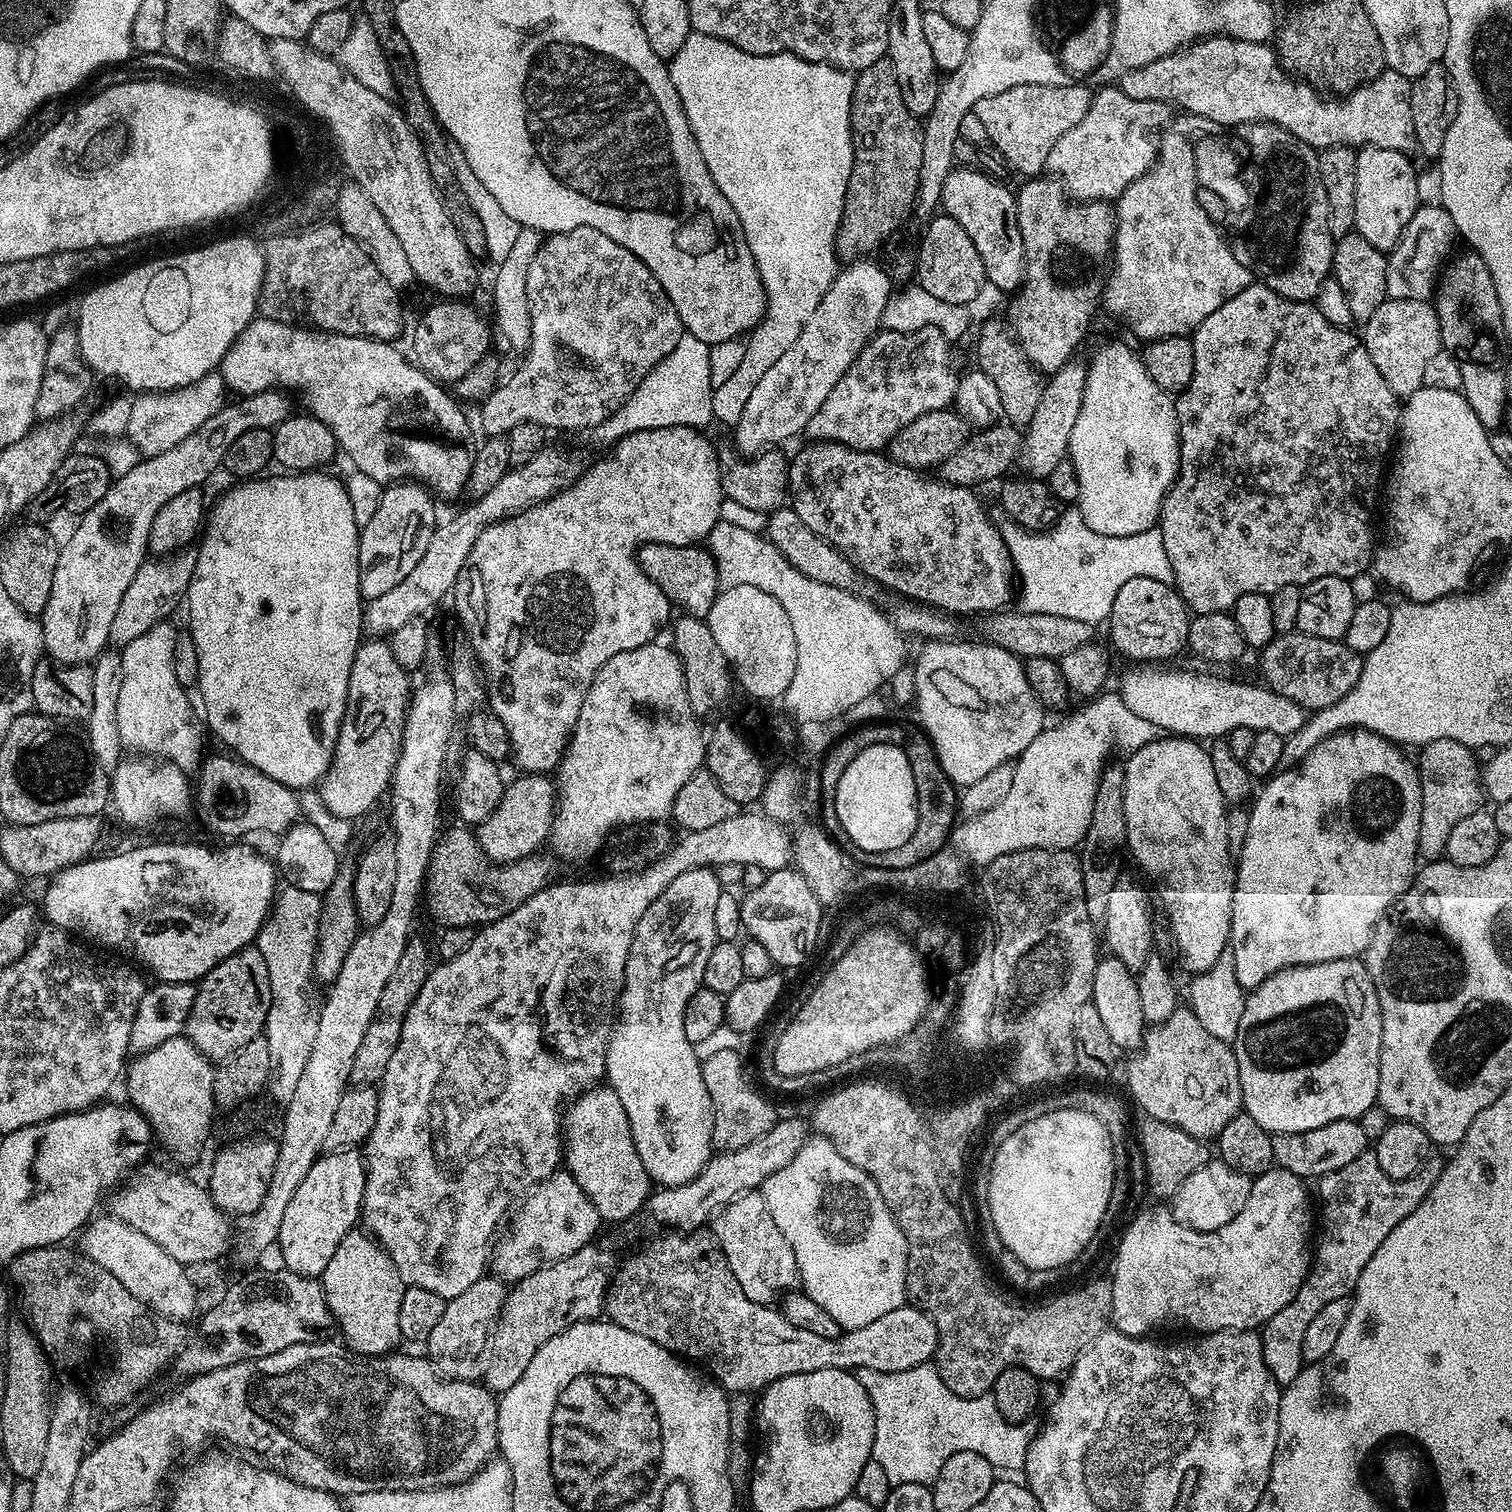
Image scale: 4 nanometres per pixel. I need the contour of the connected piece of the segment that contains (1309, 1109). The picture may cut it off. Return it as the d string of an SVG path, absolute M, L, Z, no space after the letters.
M1353 958L1350 960L1331 960L1330 962L1318 962L1317 964L1294 964L1290 968L1278 970L1273 976L1267 976L1256 988L1247 993L1244 1009L1242 1010L1242 1022L1238 1022L1238 1034L1234 1041L1234 1051L1238 1058L1238 1074L1240 1075L1240 1093L1244 1099L1243 1111L1258 1126L1262 1126L1269 1134L1279 1134L1282 1132L1305 1132L1326 1126L1335 1120L1354 1120L1361 1116L1366 1110L1370 1110L1376 1104L1376 1095L1378 1094L1378 1066L1380 1065L1380 1047L1382 1046L1382 1014L1380 1013L1380 1003L1374 982L1368 973L1368 967L1364 965L1363 959Z

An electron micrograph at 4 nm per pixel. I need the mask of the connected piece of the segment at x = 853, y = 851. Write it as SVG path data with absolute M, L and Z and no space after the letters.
M917 730L911 736L912 733L906 740L906 751L912 773L916 779L920 810L920 817L914 826L914 834L910 834L910 838L906 838L906 842L902 842L902 846L898 850L890 850L889 852L867 852L858 846L854 846L851 842L845 843L843 845L845 854L859 866L902 870L906 866L918 866L918 862L926 862L926 858L930 858L942 851L943 848L949 847L953 829L958 824L957 785L953 784L952 779L942 770L938 754L927 735L923 731Z

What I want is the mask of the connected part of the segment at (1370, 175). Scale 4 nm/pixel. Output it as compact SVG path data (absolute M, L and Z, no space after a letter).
M1369 148L1356 152L1356 197L1354 198L1354 231L1370 246L1380 252L1391 253L1406 230L1410 218L1414 218L1417 208L1421 207L1420 184L1416 181L1416 168L1409 157L1398 150Z

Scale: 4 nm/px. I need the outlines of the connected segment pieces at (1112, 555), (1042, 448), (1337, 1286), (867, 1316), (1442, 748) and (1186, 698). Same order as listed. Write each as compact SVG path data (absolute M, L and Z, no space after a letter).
M1068 510L1063 513L1056 527L1049 528L1047 532L1028 532L1011 522L1001 523L999 530L1012 556L1019 587L1020 584L1024 587L1022 608L1025 612L1062 614L1062 618L1078 618L1078 622L1099 626L1103 620L1105 623L1111 617L1114 598L1118 598L1118 590L1122 590L1122 586L1126 586L1130 578L1154 578L1170 585L1176 583L1170 558L1166 558L1166 546L1162 542L1159 527L1146 530L1142 534L1107 536L1090 530L1079 510Z
M1069 362L1057 372L1047 377L1042 398L1038 402L1038 410L1034 410L1034 418L1026 425L1020 445L1019 467L1024 467L1029 477L1047 478L1050 470L1058 466L1068 456L1070 434L1074 434L1074 422L1078 422L1078 410L1082 410L1084 397L1084 377L1086 368L1083 363Z
M1365 1150L1354 1158L1354 1162L1346 1162L1342 1170L1319 1177L1320 1200L1324 1203L1324 1241L1317 1248L1315 1245L1309 1274L1298 1294L1294 1294L1294 1302L1282 1306L1282 1310L1278 1310L1262 1329L1264 1361L1281 1381L1298 1378L1305 1365L1302 1337L1314 1314L1318 1314L1326 1302L1355 1293L1358 1278L1362 1270L1366 1270L1366 1262L1374 1258L1374 1250L1378 1250L1378 1246L1386 1242L1386 1234L1390 1234L1390 1230L1394 1230L1394 1226L1398 1226L1398 1222L1402 1222L1402 1218L1406 1218L1430 1194L1434 1182L1438 1182L1441 1167L1441 1161L1432 1158L1415 1176L1395 1180L1378 1166L1375 1151Z
M817 1135L805 1140L802 1150L798 1150L798 1154L794 1154L794 1158L790 1158L790 1162L786 1166L782 1166L782 1170L778 1170L778 1174L770 1174L770 1178L766 1178L762 1191L766 1198L766 1206L770 1206L770 1214L774 1217L778 1230L782 1230L782 1238L786 1238L786 1242L790 1242L790 1250L794 1250L798 1280L803 1291L814 1302L818 1302L818 1306L822 1306L822 1310L826 1310L826 1314L830 1314L830 1318L834 1318L834 1322L838 1322L841 1329L870 1326L870 1322L878 1322L878 1318L882 1318L884 1314L890 1314L890 1310L905 1307L908 1291L906 1286L906 1274L908 1273L906 1238L902 1234L898 1222L890 1214L882 1194L878 1194L878 1186L865 1172L858 1170L858 1166L846 1162L846 1158L842 1158L842 1154L838 1154L838 1150L834 1150L834 1146L829 1140Z
M1438 738L1419 749L1418 771L1422 786L1422 818L1418 830L1418 852L1425 861L1435 862L1446 853L1450 832L1462 818L1481 811L1486 800L1482 779L1482 764L1476 761L1477 753L1454 738Z
M1136 666L1120 680L1118 693L1134 714L1152 722L1156 730L1177 737L1227 737L1235 728L1273 732L1285 738L1304 725L1305 709L1267 686L1239 684L1204 672L1171 672L1168 666Z

